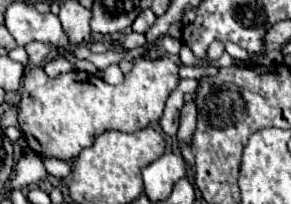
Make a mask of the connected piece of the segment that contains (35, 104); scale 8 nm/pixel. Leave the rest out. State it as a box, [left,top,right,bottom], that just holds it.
[19,58,179,160]

